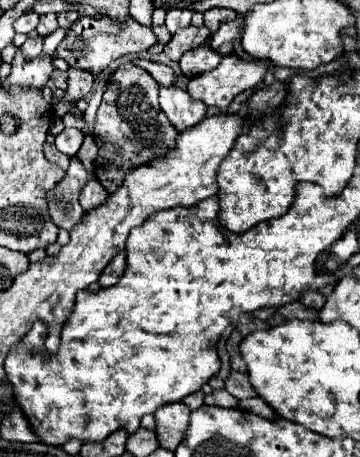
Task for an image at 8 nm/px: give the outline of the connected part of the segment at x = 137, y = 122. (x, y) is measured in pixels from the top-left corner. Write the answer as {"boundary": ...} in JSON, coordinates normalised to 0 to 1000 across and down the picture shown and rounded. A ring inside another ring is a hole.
{"boundary":[[[353,136],[336,140],[303,171],[286,223],[264,254],[264,315],[275,324],[275,346],[264,350],[264,385],[297,420],[319,420],[342,398],[358,368],[392,354],[419,354],[425,346],[458,337],[464,328],[436,328],[425,306],[431,271],[469,271],[464,254],[436,232],[442,184],[397,149]]]}

